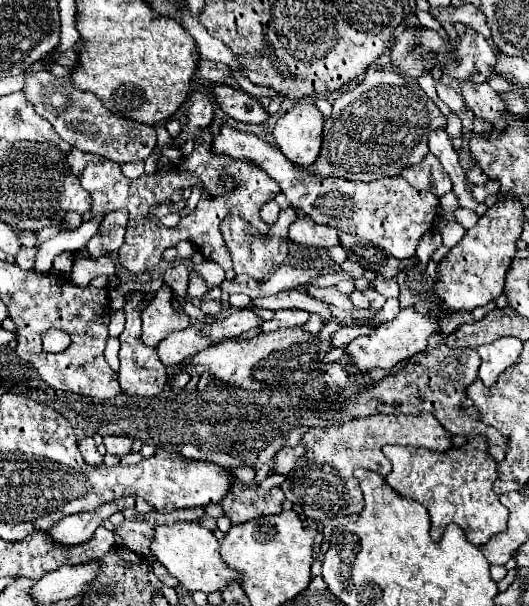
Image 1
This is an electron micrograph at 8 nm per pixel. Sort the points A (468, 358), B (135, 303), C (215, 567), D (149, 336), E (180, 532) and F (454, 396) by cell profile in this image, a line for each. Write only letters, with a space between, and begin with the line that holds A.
A F
B
C E
D

